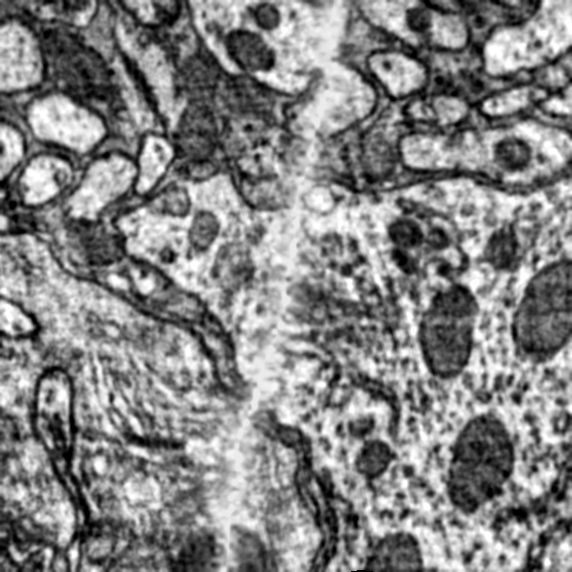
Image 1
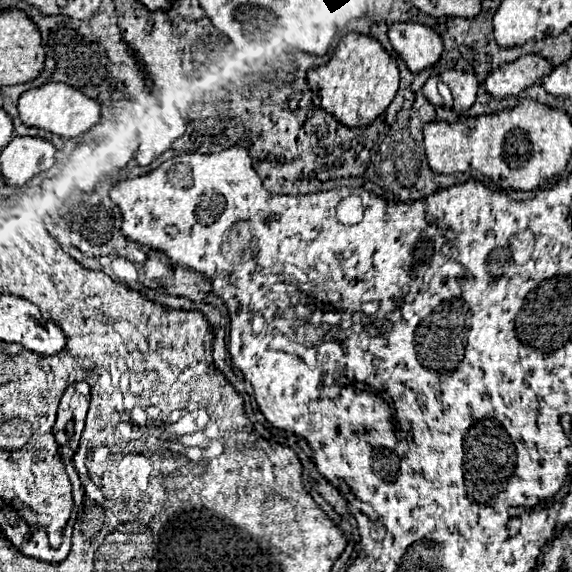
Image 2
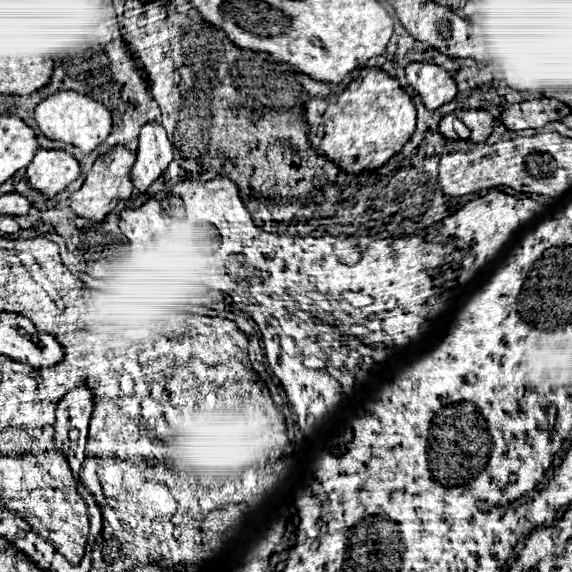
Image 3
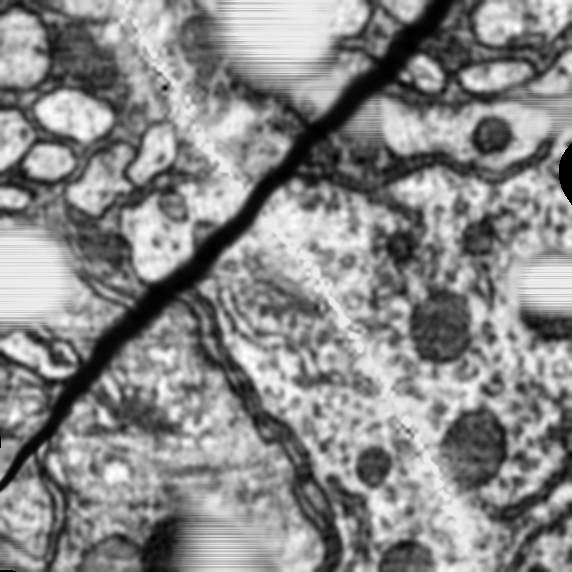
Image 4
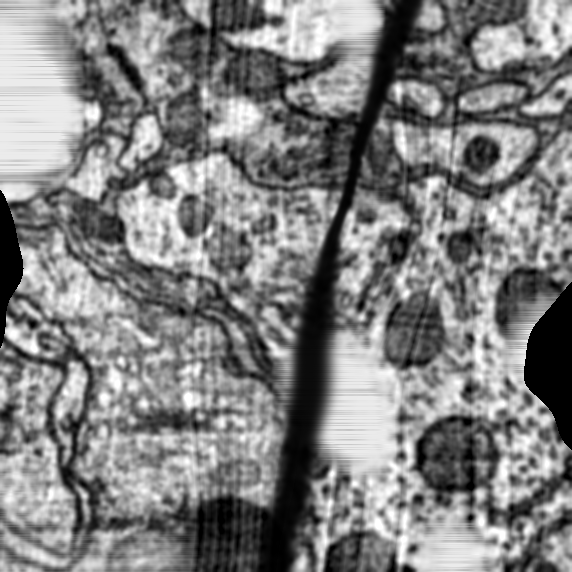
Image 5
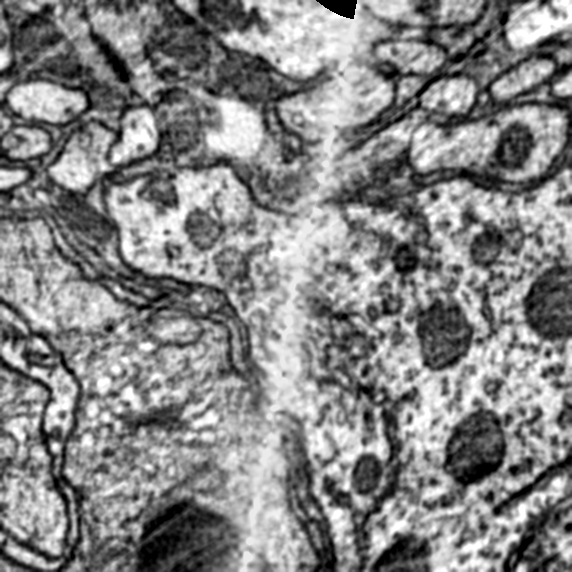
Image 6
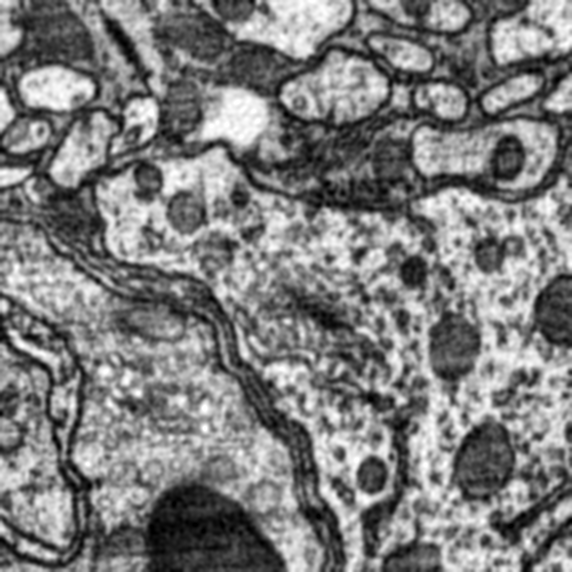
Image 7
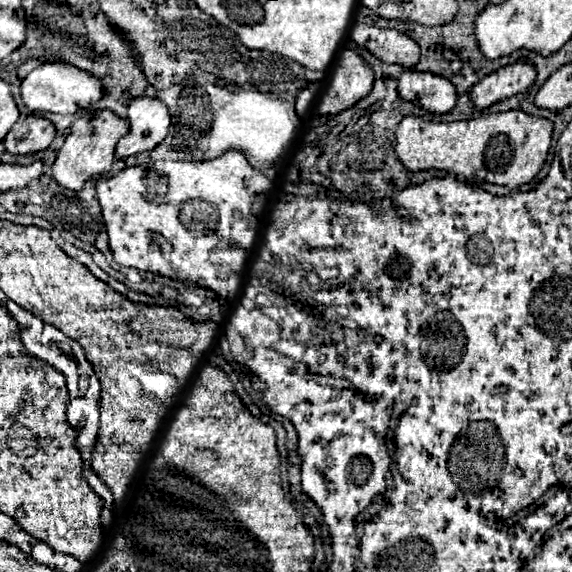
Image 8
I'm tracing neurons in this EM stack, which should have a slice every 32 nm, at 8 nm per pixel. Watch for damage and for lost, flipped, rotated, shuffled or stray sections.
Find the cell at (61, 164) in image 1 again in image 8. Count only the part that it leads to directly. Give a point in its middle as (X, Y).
(32, 135)

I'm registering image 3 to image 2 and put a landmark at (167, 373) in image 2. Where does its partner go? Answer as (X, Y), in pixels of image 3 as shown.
(197, 372)

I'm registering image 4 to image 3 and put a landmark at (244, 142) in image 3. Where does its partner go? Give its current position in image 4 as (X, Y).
(238, 125)

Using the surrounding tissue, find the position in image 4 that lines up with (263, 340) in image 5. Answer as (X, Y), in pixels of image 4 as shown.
(220, 324)

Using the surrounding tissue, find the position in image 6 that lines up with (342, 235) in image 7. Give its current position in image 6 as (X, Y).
(333, 231)

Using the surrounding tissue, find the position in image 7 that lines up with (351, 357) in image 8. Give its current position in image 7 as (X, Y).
(362, 363)

